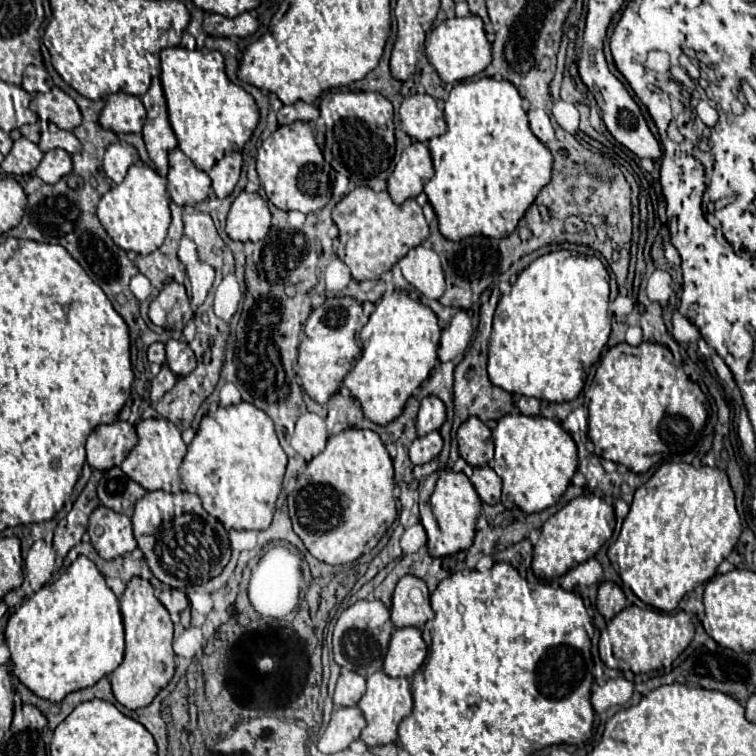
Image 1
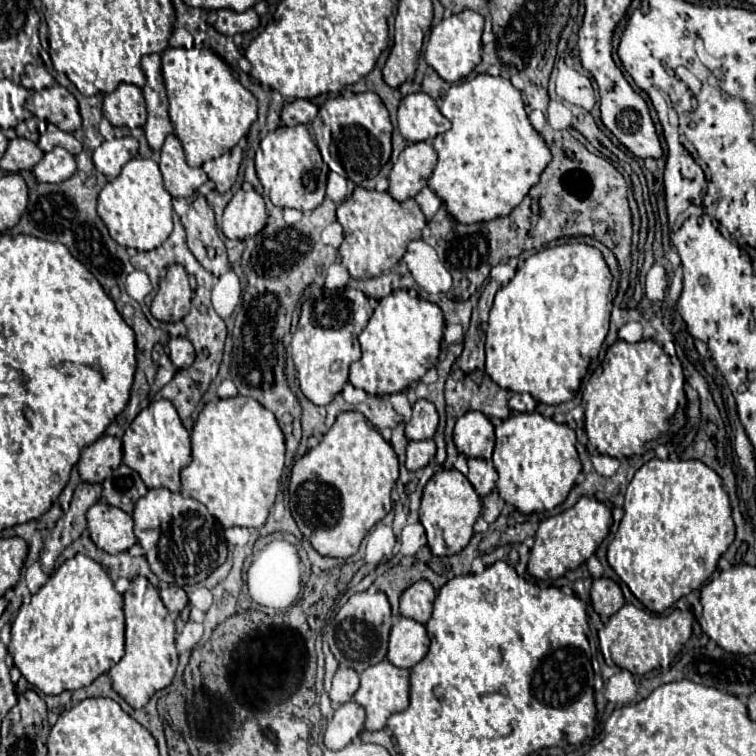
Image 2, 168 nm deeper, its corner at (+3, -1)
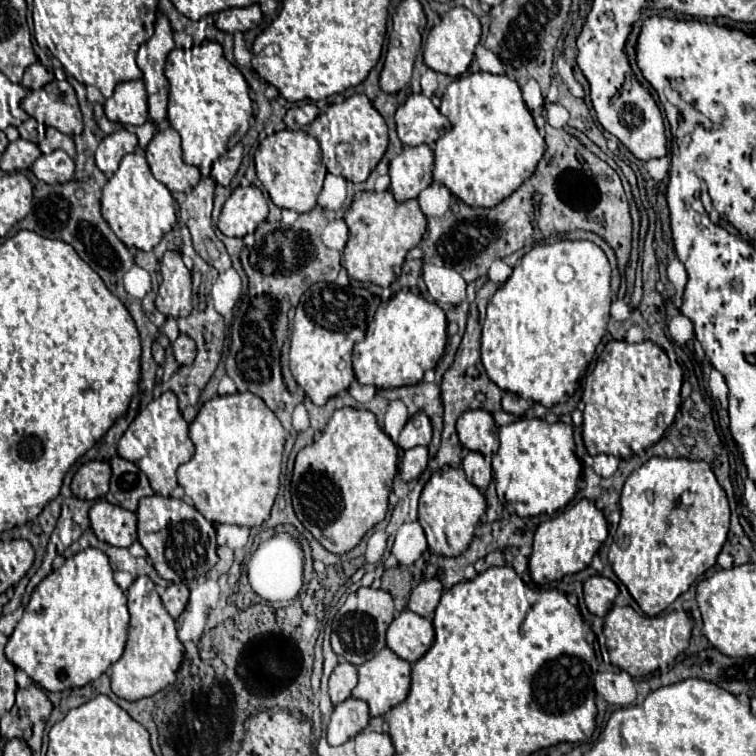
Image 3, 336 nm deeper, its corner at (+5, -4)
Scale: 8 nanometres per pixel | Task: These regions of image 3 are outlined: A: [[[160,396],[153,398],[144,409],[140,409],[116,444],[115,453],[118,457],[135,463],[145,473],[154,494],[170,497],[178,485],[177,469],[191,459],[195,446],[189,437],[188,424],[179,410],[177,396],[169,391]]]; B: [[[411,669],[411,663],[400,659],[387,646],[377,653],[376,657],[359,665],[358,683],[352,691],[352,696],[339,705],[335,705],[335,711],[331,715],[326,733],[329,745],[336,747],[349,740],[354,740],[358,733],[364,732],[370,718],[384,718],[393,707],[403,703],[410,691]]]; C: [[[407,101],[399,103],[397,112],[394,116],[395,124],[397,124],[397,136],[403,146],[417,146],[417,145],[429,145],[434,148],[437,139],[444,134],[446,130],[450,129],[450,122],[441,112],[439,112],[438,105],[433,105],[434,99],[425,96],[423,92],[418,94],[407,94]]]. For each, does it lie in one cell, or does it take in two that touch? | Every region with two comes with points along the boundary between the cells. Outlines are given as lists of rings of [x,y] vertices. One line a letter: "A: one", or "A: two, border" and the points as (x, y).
A: one
B: two, border (351, 696), (360, 698), (364, 702), (370, 717)
C: one

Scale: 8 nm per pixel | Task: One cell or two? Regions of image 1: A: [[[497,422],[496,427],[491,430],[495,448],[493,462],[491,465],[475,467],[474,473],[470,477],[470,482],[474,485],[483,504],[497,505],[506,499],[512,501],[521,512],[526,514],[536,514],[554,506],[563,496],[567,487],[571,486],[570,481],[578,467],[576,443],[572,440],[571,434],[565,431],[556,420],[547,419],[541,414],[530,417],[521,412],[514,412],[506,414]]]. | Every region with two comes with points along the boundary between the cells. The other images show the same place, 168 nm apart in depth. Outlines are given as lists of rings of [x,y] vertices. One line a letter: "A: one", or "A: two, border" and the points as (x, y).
A: two, border (491, 465), (493, 471), (502, 481), (500, 491), (502, 499)

